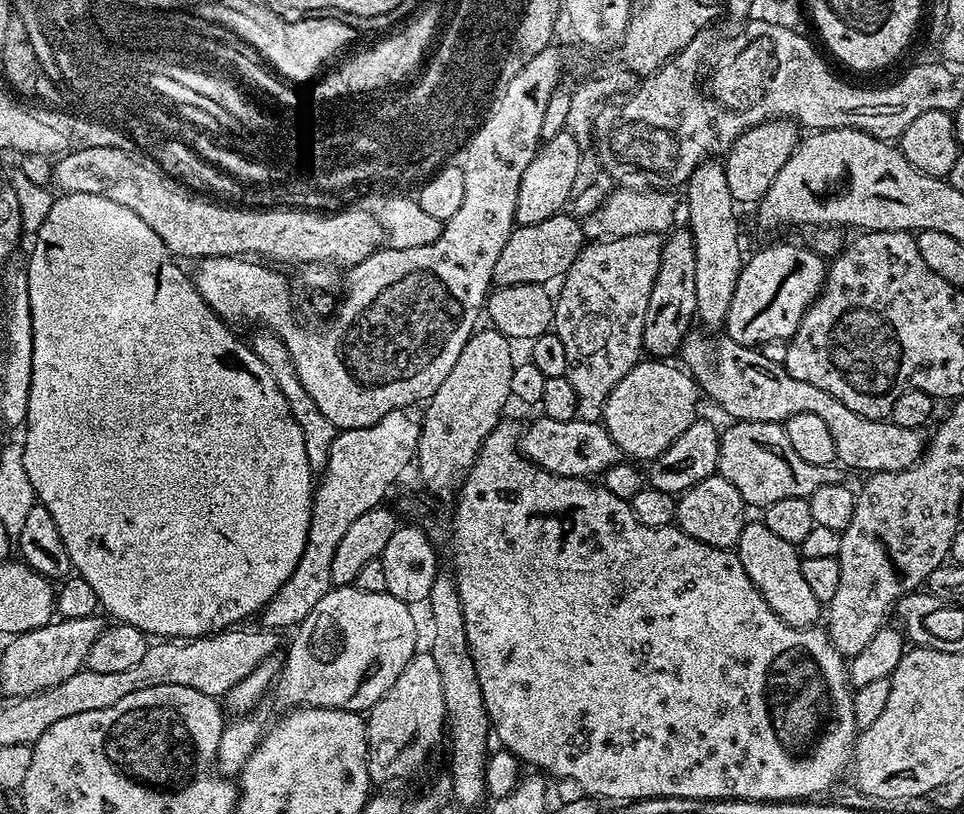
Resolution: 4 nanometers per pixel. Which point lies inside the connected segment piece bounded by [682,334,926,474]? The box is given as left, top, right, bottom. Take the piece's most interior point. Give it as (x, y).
(746, 385)

